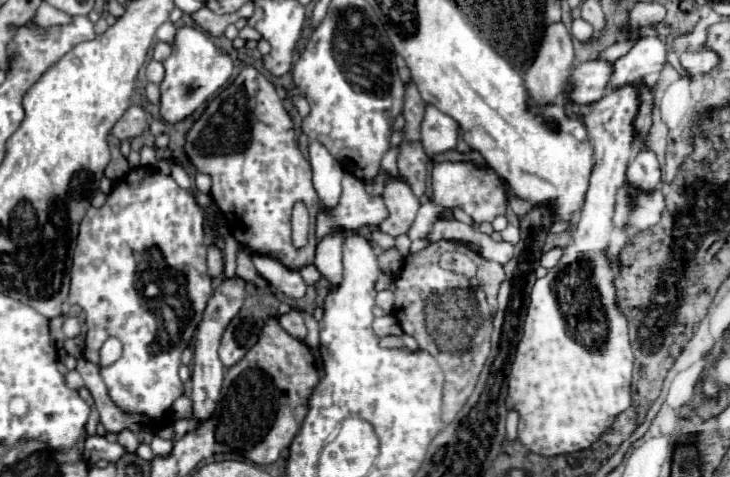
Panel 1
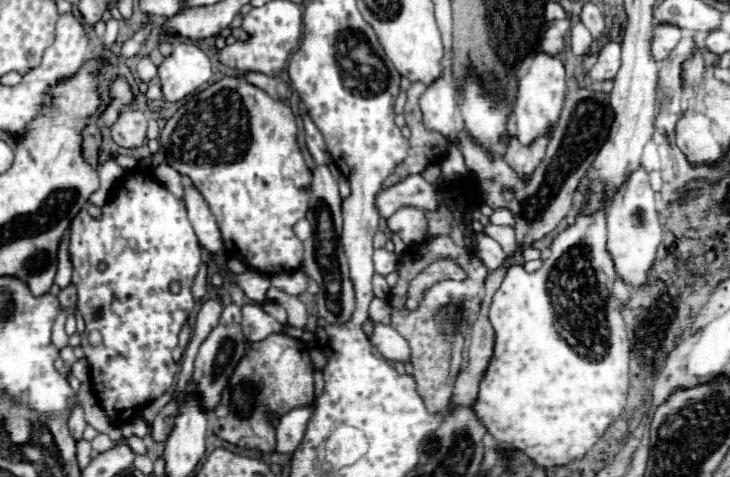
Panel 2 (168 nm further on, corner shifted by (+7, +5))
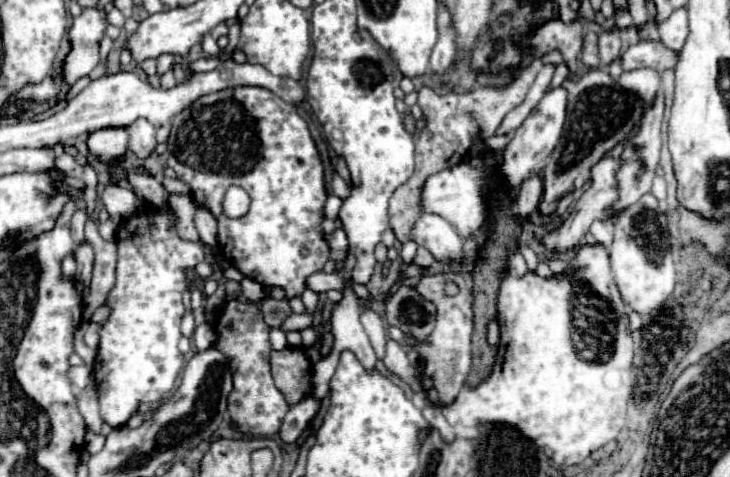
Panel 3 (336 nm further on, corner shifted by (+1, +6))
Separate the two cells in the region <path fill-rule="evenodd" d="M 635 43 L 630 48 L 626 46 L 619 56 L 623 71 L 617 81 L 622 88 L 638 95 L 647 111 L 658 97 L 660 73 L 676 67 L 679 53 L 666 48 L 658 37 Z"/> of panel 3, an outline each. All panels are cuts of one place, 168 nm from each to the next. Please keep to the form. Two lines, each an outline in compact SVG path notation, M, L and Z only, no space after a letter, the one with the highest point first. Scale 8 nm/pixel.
M658 37L648 41L636 40L635 43L630 48L626 46L619 56L623 71L647 68L664 73L665 70L676 67L679 53L666 48Z
M640 68L622 71L618 77L618 85L628 91L633 91L645 103L645 111L654 106L660 90L660 73L654 69Z

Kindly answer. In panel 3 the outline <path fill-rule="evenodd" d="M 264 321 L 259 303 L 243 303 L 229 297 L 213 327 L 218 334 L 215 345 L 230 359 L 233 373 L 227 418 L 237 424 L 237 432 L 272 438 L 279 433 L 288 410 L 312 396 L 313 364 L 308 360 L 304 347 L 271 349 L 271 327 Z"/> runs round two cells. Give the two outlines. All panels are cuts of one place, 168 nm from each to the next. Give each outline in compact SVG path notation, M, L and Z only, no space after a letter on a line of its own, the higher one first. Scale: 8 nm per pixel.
M233 297L222 307L213 323L218 339L215 345L230 359L233 390L228 398L228 419L237 424L237 432L255 437L273 437L279 433L282 421L291 406L276 388L271 375L269 332L259 303L241 302Z
M304 347L271 349L271 375L276 388L283 394L289 406L294 407L298 402L312 396L312 366Z

